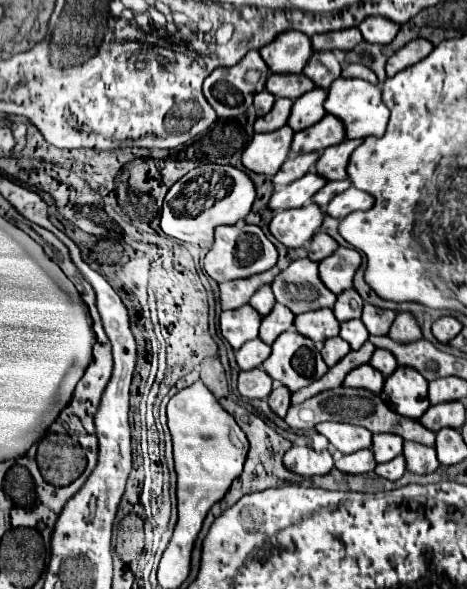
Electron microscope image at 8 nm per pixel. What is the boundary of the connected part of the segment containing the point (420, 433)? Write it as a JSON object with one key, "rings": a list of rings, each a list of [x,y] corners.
{"rings":[[[338,385],[334,389],[322,391],[298,405],[290,405],[288,413],[286,413],[286,423],[292,429],[302,429],[302,431],[310,431],[314,429],[318,423],[322,421],[342,421],[342,423],[352,423],[352,425],[360,425],[370,429],[372,433],[398,433],[402,435],[406,441],[418,441],[418,443],[426,443],[426,445],[434,445],[434,431],[426,429],[420,419],[412,419],[412,417],[402,417],[398,415],[388,401],[384,401],[380,397],[380,393],[370,393],[368,389],[356,389],[356,387],[346,387],[346,385]]]}

